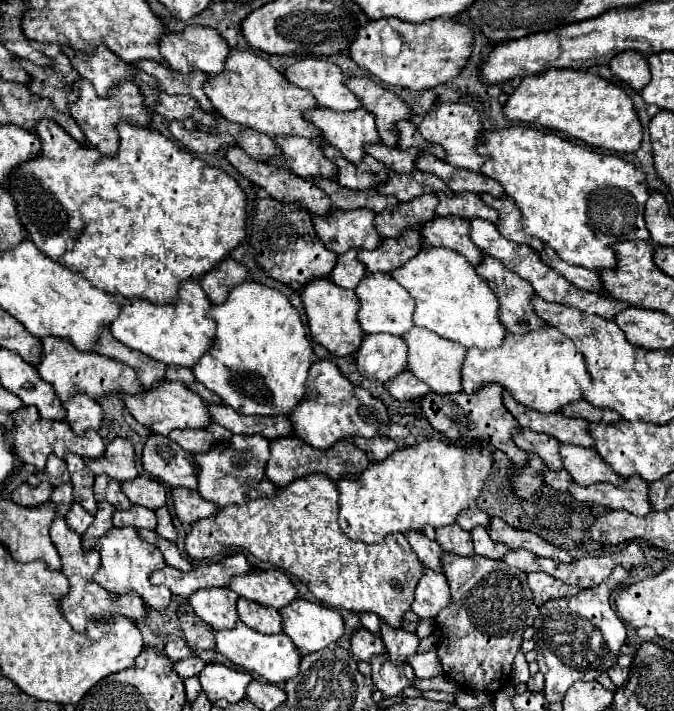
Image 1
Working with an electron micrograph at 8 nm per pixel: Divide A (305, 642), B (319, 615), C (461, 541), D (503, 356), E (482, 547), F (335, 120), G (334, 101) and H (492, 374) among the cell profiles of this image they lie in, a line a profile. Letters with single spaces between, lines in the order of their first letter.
A B
C
D H
E
F
G

